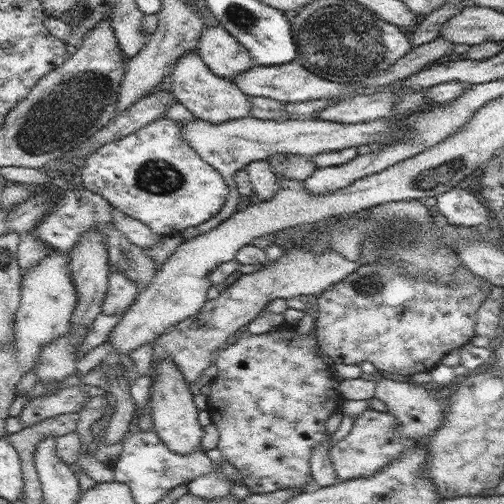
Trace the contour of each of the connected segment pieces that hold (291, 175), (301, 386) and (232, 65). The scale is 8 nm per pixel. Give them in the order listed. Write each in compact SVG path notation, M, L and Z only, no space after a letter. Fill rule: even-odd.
M292 154L270 155L266 159L276 176L280 174L282 182L287 179L301 180L308 179L316 170L317 165L308 156Z
M285 322L283 324L280 323L275 329L263 334L256 335L250 333L250 331L244 331L234 344L220 350L217 353L216 360L214 360L214 363L218 366L218 373L209 384L210 395L207 396L207 411L211 416L212 424L219 431L219 439L216 447L220 449L225 460L238 469L241 474L240 482L248 486L250 492L262 494L276 492L276 490L283 490L284 488L304 488L304 486L308 486L313 478L311 475L310 456L312 456L314 448L318 447L318 444L326 438L326 420L332 414L338 413L338 409L340 408L340 383L337 380L337 376L334 375L332 366L326 363L318 353L319 344L317 343L314 330L310 331L308 336L303 336L302 334L298 334L296 327L297 325Z
M220 24L204 28L198 40L197 53L216 76L229 80L256 65L248 49Z

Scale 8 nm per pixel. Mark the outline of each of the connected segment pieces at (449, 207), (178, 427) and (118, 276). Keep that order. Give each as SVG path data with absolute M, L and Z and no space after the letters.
M462 188L448 189L437 197L435 212L442 214L449 223L484 227L490 220L491 210L488 204L476 199L476 196Z
M162 360L158 364L158 377L153 390L150 391L150 408L153 418L153 430L160 440L176 452L176 454L192 454L196 450L205 449L204 428L198 423L199 408L196 406L188 384L182 377L182 372L174 366L172 360Z
M109 272L108 290L104 297L101 313L102 314L122 314L134 304L138 288L136 282L128 280L122 272Z

